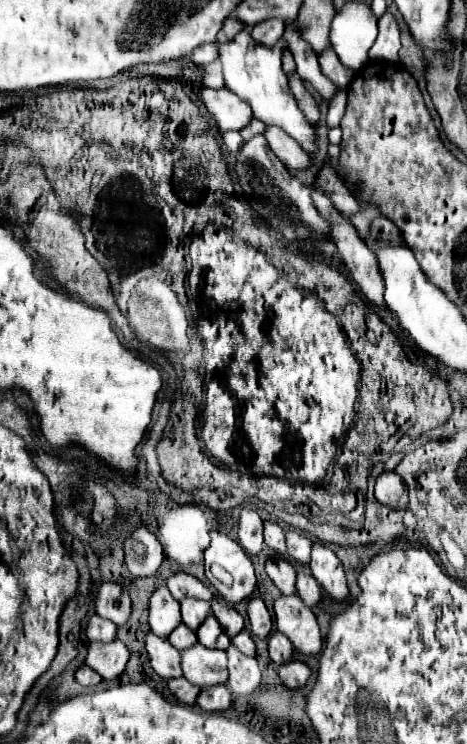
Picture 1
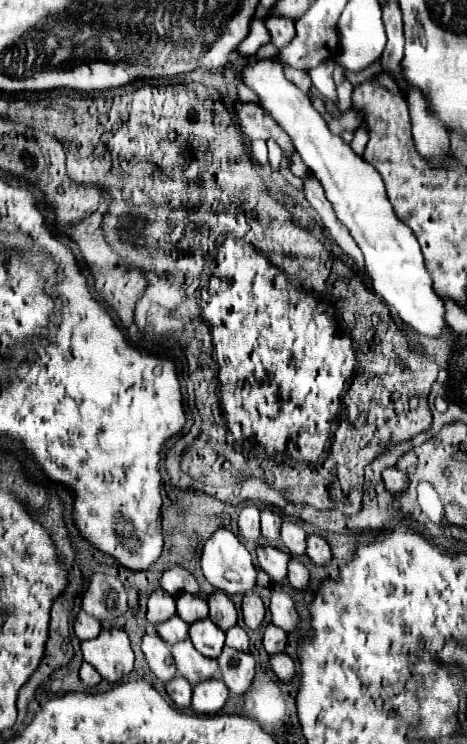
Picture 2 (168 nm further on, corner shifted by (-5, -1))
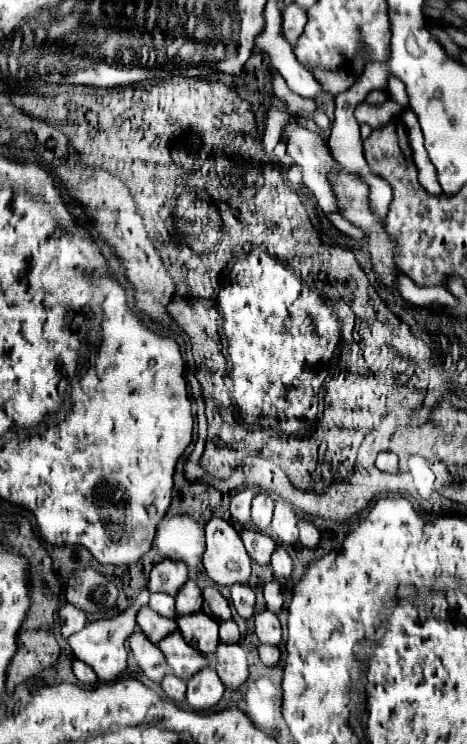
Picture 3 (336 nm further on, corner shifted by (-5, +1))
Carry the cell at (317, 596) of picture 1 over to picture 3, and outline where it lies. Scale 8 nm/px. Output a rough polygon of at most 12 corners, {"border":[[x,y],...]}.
{"border":[[283,547],[271,555],[275,577],[291,577],[293,561]]}

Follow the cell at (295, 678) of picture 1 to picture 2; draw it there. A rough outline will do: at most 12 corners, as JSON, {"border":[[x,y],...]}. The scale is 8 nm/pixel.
{"border":[[287,653],[271,655],[271,669],[281,681],[291,681],[295,663]]}

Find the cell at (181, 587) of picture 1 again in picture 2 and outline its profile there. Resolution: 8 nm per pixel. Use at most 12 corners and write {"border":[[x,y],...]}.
{"border":[[183,567],[163,571],[161,589],[173,597],[199,593],[195,577]]}

